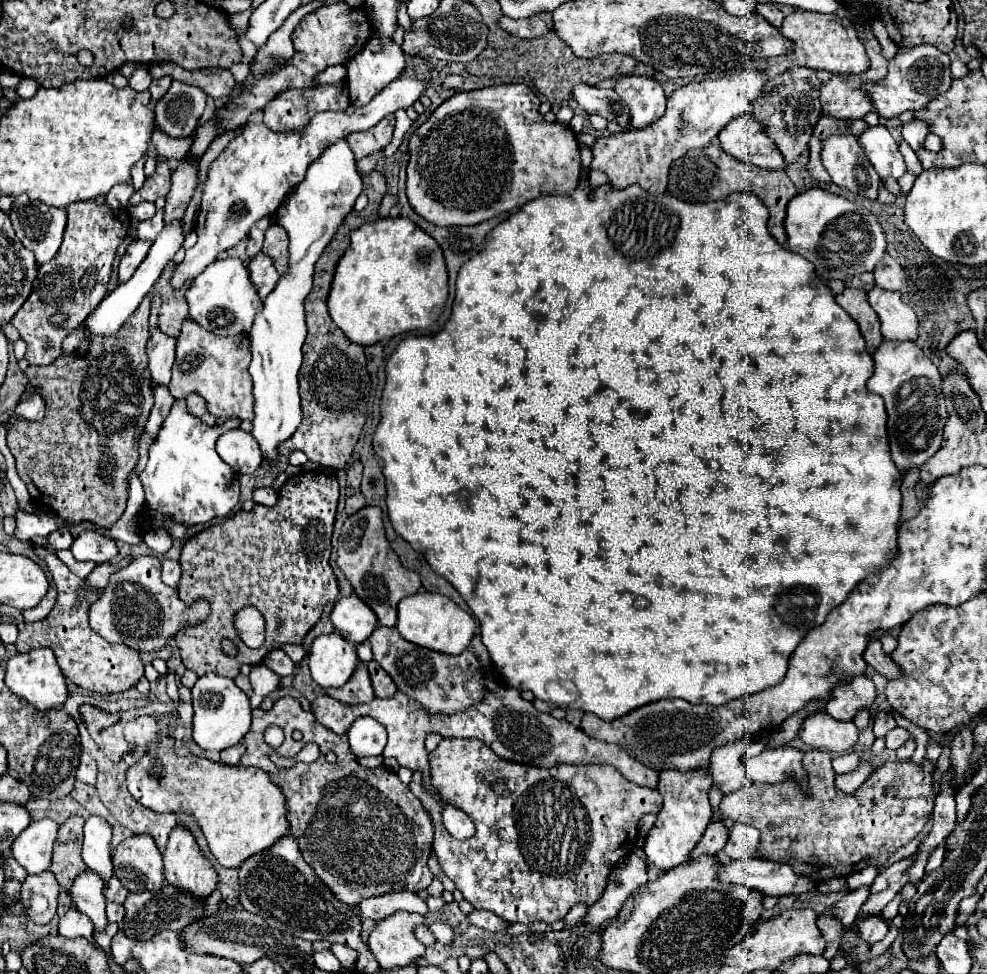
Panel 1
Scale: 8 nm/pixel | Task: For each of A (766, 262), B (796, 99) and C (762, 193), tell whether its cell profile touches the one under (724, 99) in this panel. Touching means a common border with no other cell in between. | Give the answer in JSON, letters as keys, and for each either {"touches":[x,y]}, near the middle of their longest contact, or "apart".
{"A":{"touches":[639,186]},"B":{"touches":[758,96]},"C":{"touches":[680,157]}}

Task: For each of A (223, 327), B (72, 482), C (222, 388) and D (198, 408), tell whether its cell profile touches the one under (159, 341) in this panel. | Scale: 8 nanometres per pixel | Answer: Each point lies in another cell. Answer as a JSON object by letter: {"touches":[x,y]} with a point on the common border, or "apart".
{"A":"apart","B":{"touches":[147,362]},"C":{"touches":[173,362]},"D":"apart"}

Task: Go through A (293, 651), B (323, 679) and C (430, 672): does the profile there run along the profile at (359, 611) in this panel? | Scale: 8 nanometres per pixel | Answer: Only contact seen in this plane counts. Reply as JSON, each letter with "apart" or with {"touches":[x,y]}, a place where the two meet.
{"A":"apart","B":{"touches":[344,638]},"C":{"touches":[372,632]}}

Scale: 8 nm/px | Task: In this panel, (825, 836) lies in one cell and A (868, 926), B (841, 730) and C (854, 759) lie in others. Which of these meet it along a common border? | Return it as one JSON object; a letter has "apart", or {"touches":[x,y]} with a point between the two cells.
{"A":"apart","B":{"touches":[824,750]},"C":{"touches":[832,766]}}

